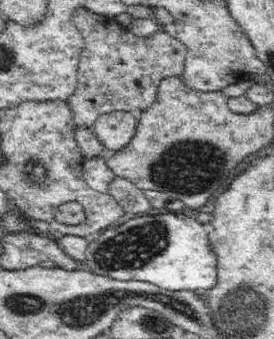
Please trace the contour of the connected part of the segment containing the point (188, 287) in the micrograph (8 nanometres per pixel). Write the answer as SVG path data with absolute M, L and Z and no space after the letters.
M141 215L91 238L85 254L82 267L123 282L143 281L175 292L197 292L217 286L217 257L210 245L209 231L204 222L189 216Z

